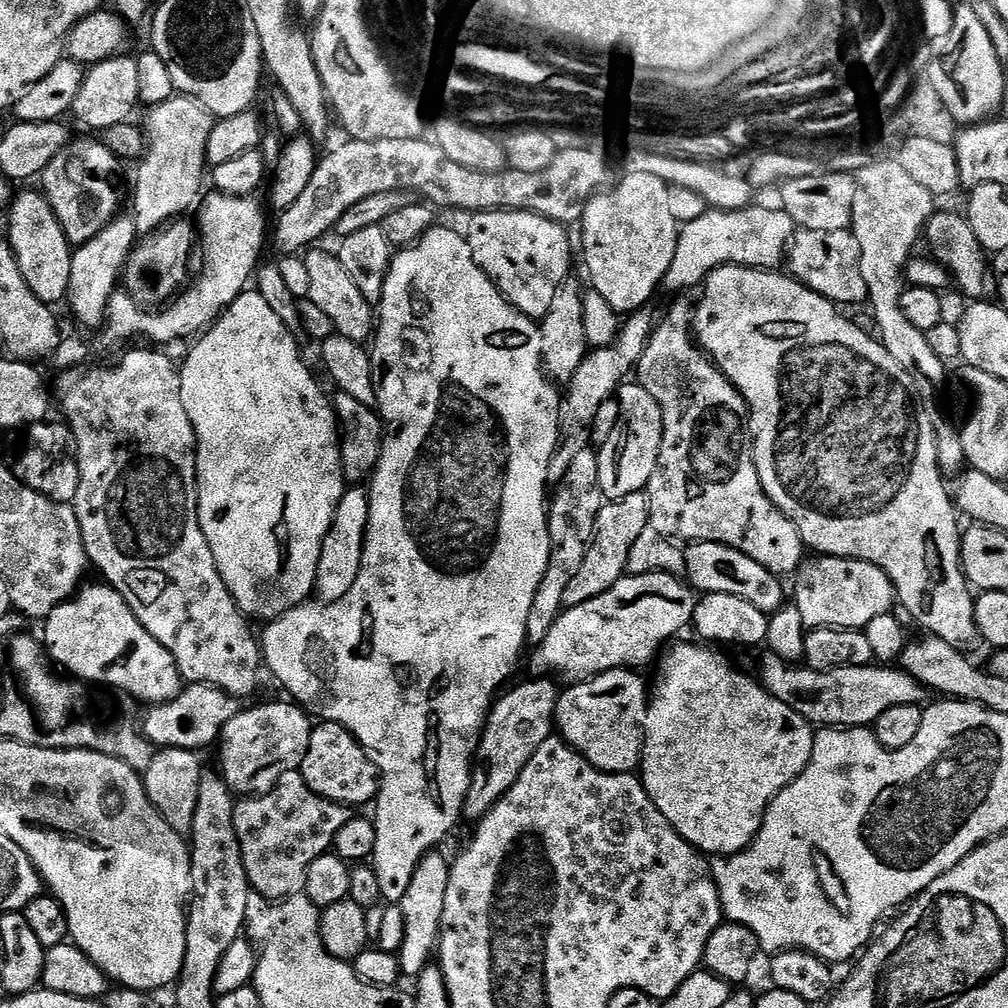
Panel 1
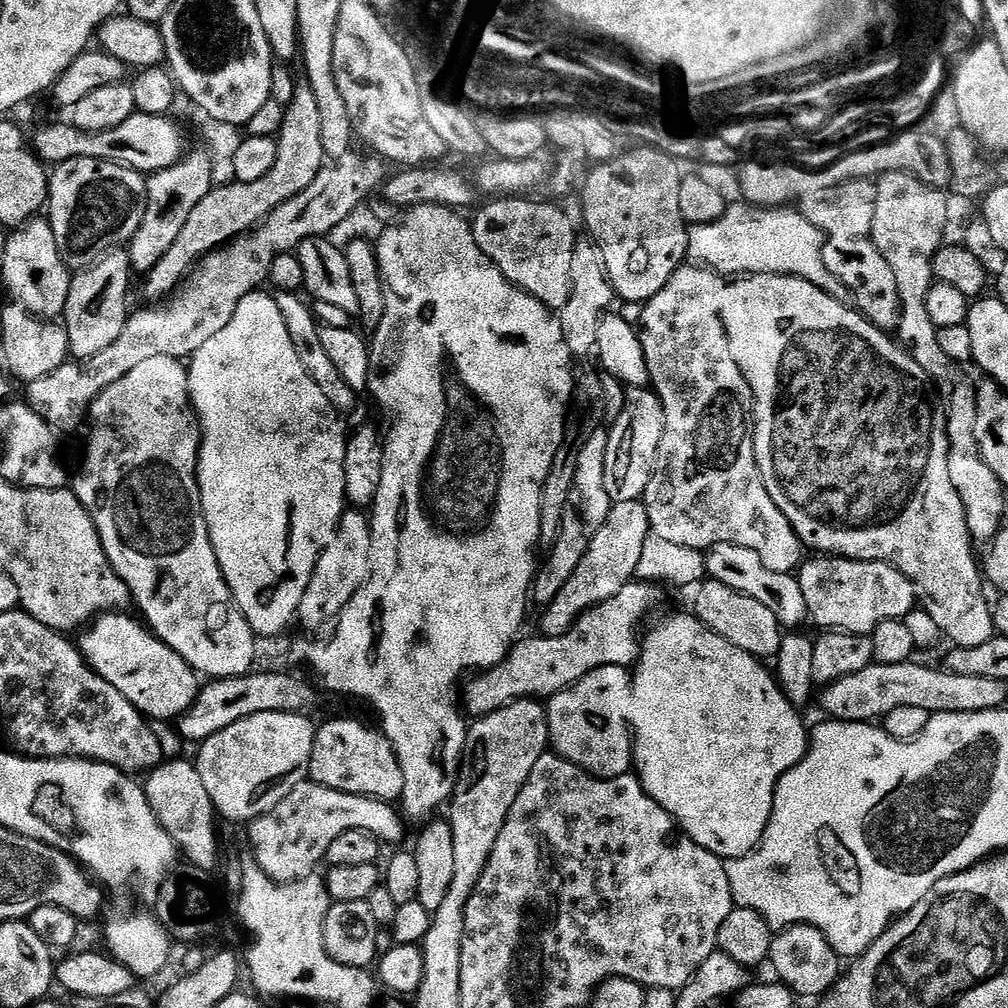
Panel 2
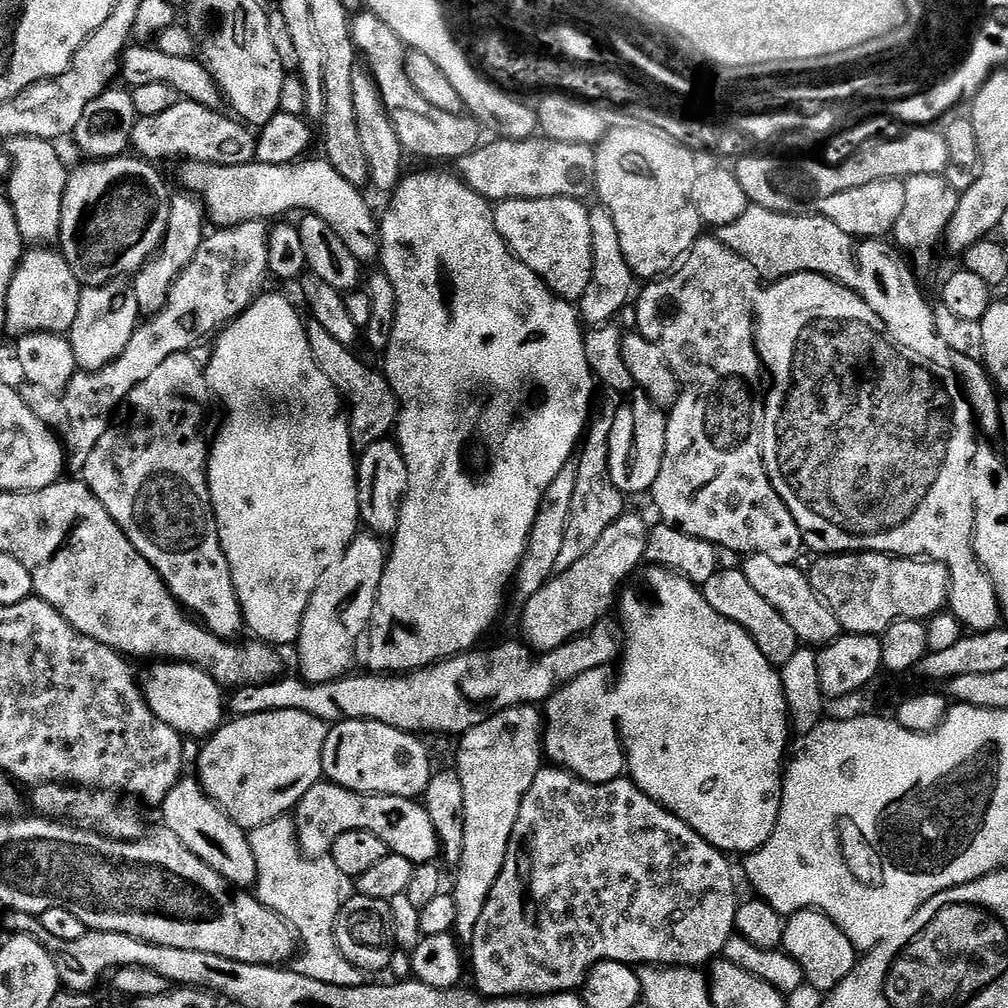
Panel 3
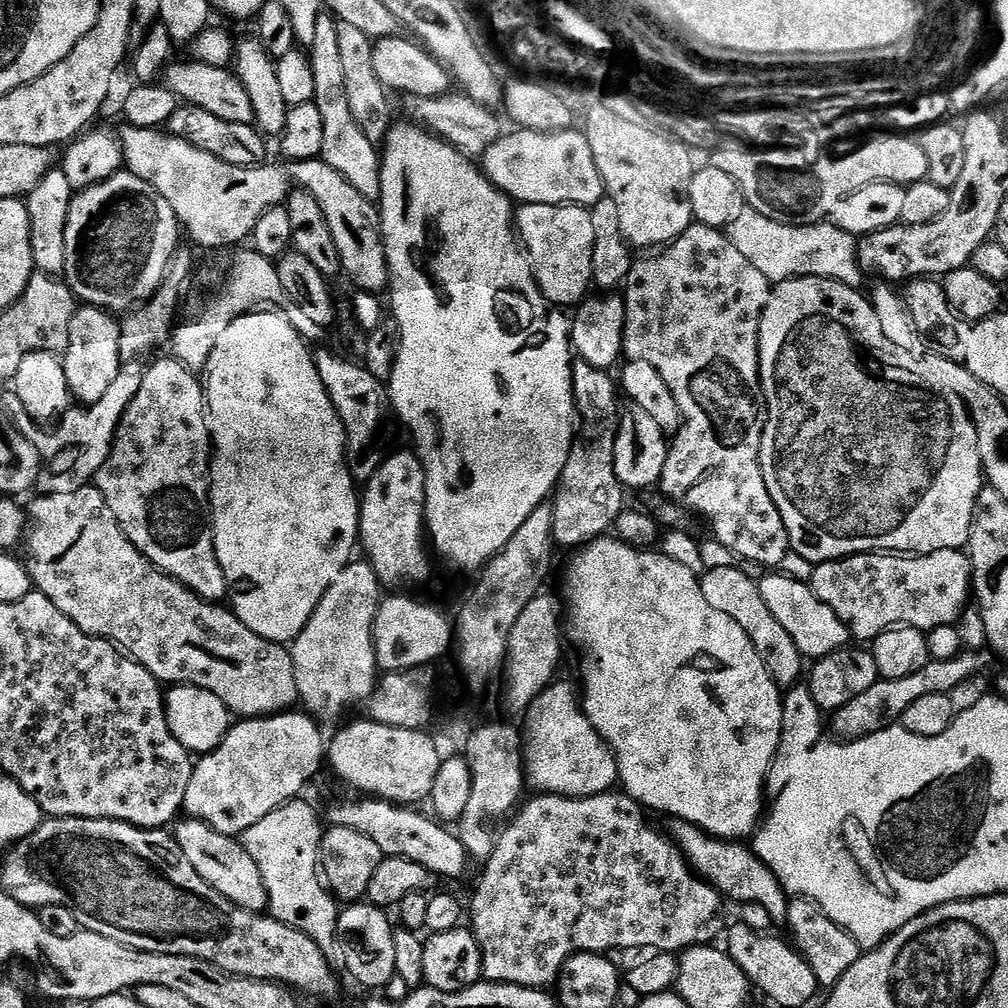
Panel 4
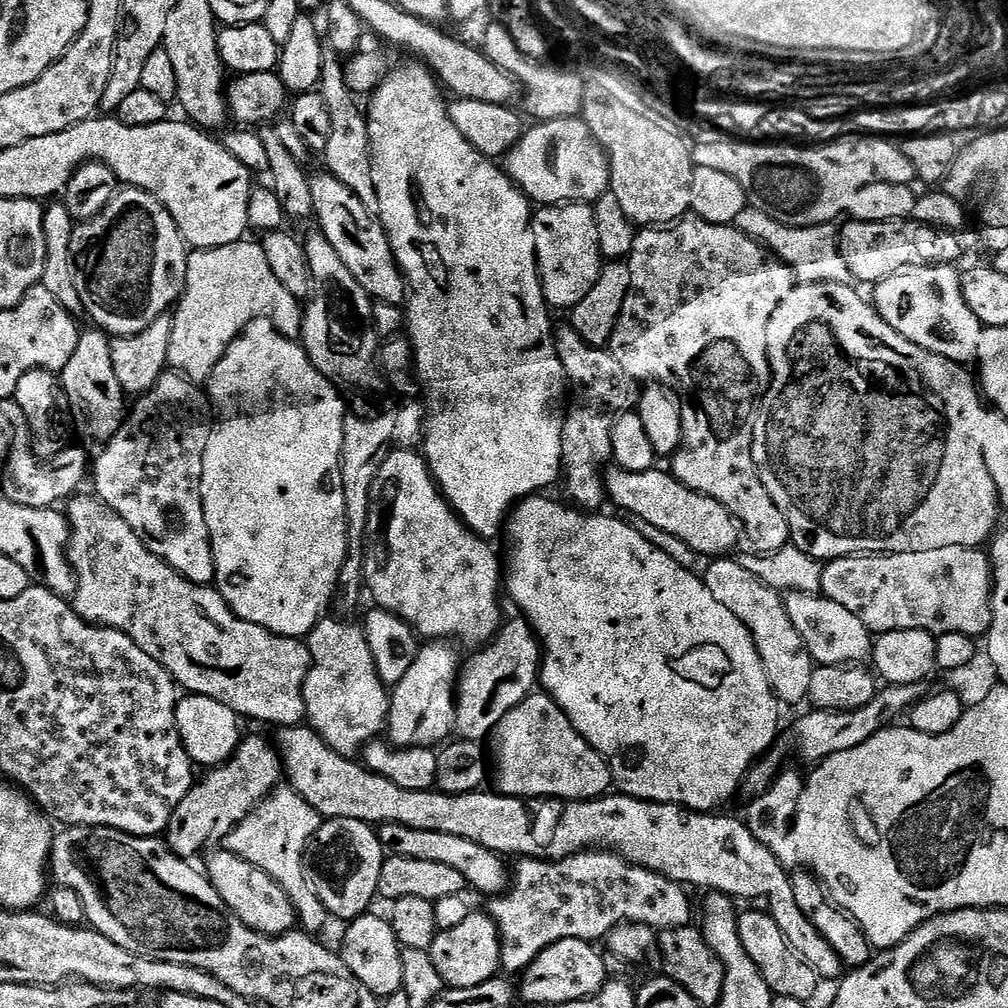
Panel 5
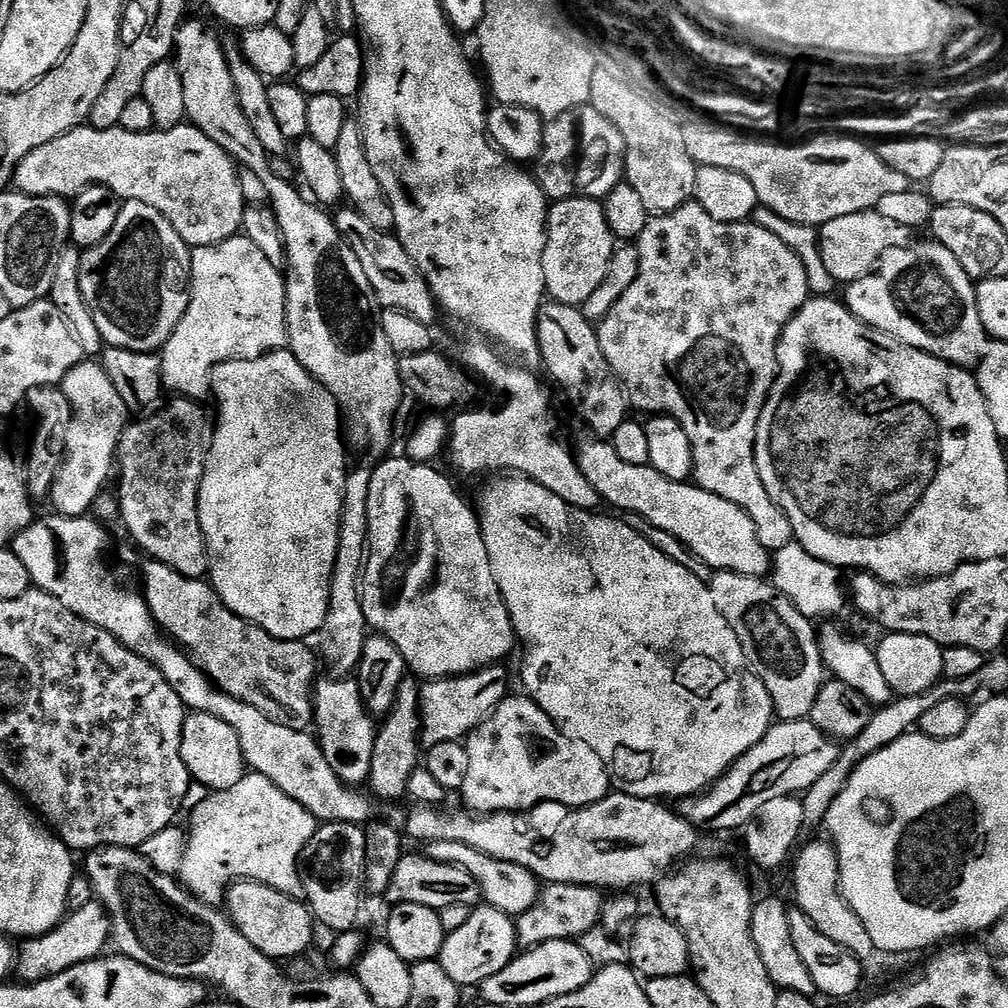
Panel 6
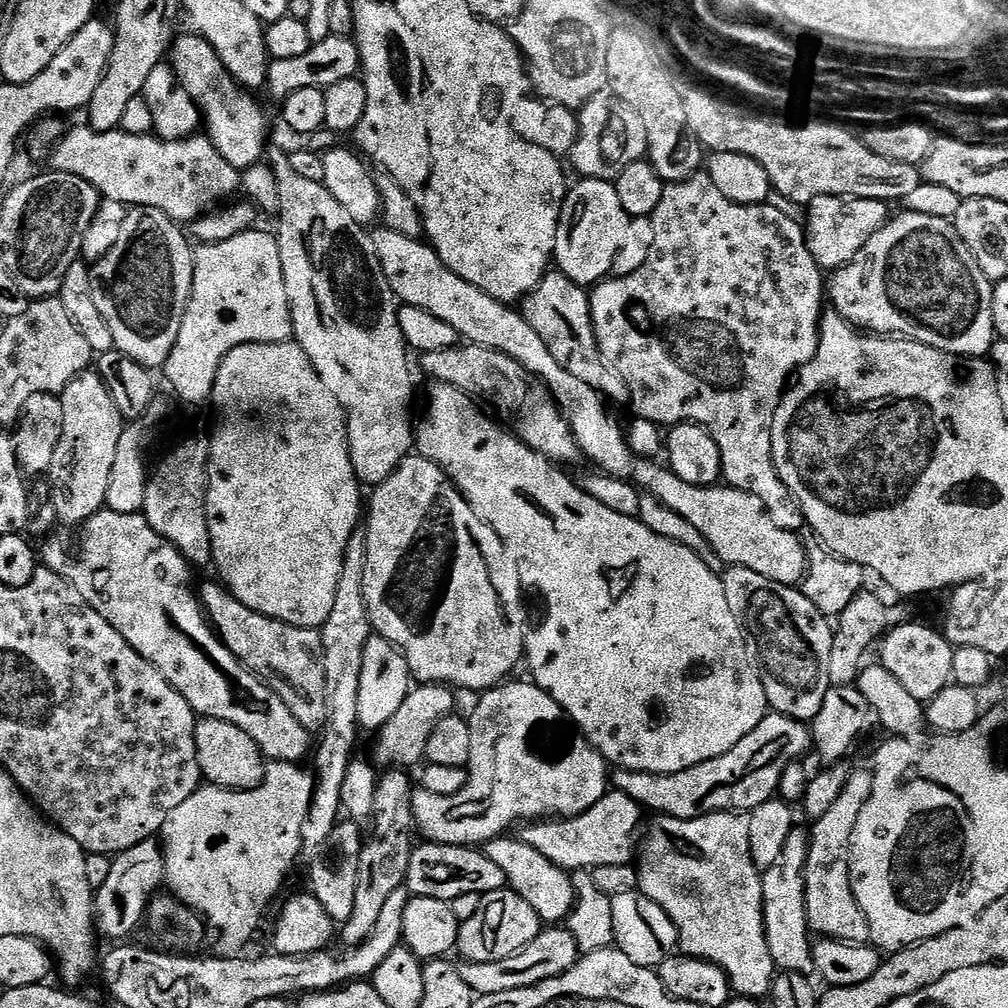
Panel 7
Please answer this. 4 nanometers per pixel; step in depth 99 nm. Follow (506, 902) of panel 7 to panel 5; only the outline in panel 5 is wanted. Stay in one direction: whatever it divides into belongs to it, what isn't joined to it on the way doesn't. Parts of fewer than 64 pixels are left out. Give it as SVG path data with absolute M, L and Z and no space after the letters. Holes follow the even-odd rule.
M469 911L466 922L449 932L437 931L431 946L432 961L448 988L469 988L493 979L501 971L500 930L483 911Z

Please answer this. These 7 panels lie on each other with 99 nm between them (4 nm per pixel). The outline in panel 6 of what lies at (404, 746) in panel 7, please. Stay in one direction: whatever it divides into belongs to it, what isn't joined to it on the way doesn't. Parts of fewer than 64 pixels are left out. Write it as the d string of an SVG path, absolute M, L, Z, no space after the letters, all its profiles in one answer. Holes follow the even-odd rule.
M503 663L489 664L487 668L480 668L477 672L463 672L456 676L442 676L439 680L428 680L420 691L420 714L422 723L420 726L420 743L425 749L432 748L442 742L451 740L463 741L464 735L475 733L476 729L483 725L493 710L508 699L508 672Z

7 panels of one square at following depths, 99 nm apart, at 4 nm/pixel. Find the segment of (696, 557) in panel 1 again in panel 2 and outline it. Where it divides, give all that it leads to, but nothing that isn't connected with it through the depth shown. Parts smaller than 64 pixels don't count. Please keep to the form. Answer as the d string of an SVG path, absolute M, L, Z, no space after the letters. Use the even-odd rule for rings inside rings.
M716 544L713 548L707 549L706 572L711 579L762 602L762 606L766 606L766 610L771 610L774 618L778 618L778 622L785 629L799 629L799 624L808 616L806 598L802 598L799 579L790 572L770 570L764 565L762 558L754 554L754 550L746 550L733 544Z

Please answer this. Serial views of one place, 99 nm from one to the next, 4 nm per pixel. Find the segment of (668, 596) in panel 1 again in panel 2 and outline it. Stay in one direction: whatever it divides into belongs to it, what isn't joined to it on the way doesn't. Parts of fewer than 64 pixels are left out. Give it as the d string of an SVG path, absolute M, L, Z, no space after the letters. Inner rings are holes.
M633 582L618 590L614 598L606 598L606 602L583 612L566 634L535 634L529 640L517 639L501 664L483 669L477 680L469 679L463 685L462 704L467 715L479 718L502 710L515 700L557 696L602 666L628 668L635 665L640 659L642 643L638 635L640 623L663 602L664 592L665 589L658 584Z

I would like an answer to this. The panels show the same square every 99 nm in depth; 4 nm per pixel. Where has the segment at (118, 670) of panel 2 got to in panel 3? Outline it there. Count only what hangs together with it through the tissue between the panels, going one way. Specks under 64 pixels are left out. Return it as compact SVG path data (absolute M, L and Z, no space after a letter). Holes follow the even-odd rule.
M160 662L155 665L157 668L153 670L152 677L149 678L148 681L143 681L142 691L144 694L144 700L150 706L150 710L156 716L157 720L160 721L161 724L166 728L172 728L173 731L179 733L181 737L187 738L187 736L201 736L201 738L207 738L212 735L213 732L216 731L217 728L220 727L222 721L225 719L226 710L222 701L222 696L220 700L220 692L222 693L221 685L217 684L215 680L212 679L211 676L208 675L207 672L202 668L195 668L192 664L182 664L179 662Z

